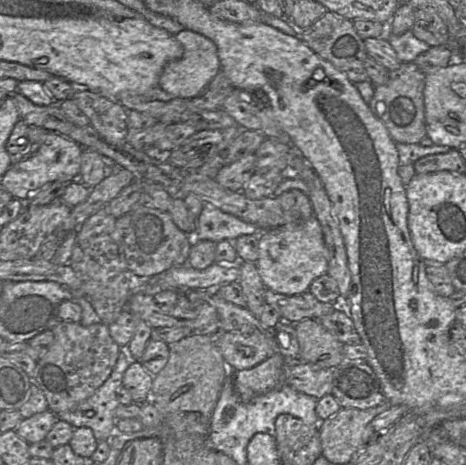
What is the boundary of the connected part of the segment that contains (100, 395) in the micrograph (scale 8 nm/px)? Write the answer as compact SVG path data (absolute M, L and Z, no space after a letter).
M121 348L116 366L104 384L72 410L56 414L58 420L68 422L73 428L90 428L98 442L110 442L117 433L115 410L120 404L117 389L123 386L124 373L134 361L127 349Z

